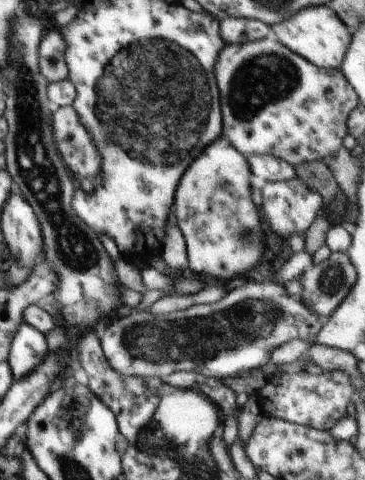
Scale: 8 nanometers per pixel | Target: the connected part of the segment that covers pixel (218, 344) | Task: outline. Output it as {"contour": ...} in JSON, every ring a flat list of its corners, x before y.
{"contour":[[247,283,229,293,223,293,219,301,211,304,197,304,182,311,173,311,167,315,155,315,149,308,143,311,131,309,128,317,117,318,99,334,100,347,109,363,109,367,120,376,157,377,164,380,175,371,196,372,214,379,239,378,243,373,253,373,265,369,270,363,273,349,291,341,316,342,319,331,328,322,311,313,301,303,299,297,291,297,284,285,275,283]]}

